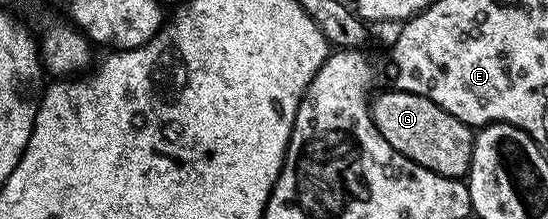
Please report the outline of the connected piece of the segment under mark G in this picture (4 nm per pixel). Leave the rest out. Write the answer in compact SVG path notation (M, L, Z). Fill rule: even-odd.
M392 87L386 89L386 93L378 92L371 101L373 122L379 135L383 135L399 155L419 163L424 169L450 179L468 178L475 136L471 126L455 119L455 115L443 111L443 107L423 95L404 93Z

